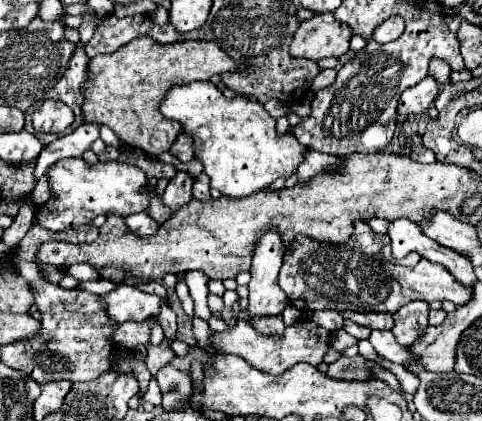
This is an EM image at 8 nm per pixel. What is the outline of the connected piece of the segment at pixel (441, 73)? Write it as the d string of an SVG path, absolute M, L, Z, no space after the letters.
M431 59L431 61L433 61L433 63L429 63L429 75L437 77L441 85L449 83L449 75L451 75L449 63L445 63L445 61L441 61L441 59Z

